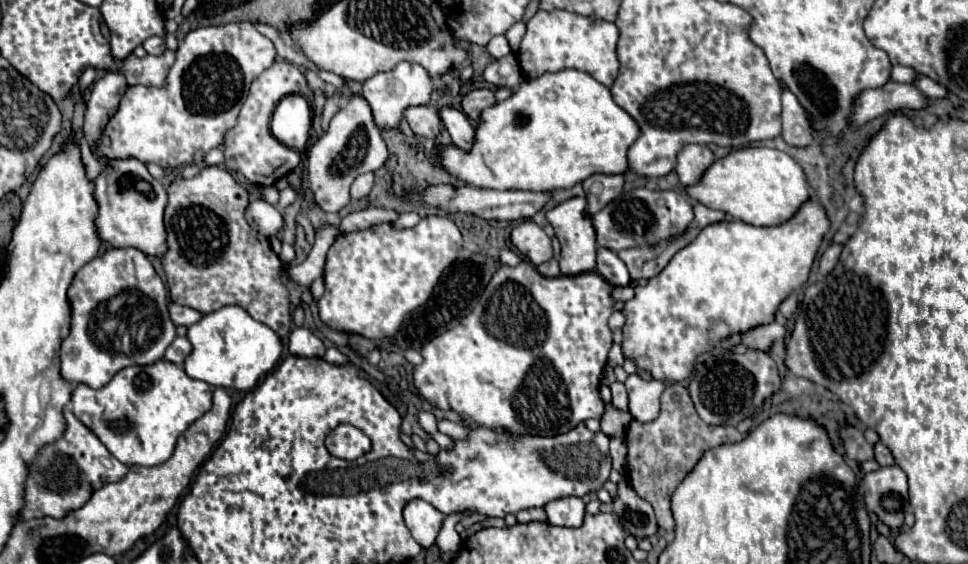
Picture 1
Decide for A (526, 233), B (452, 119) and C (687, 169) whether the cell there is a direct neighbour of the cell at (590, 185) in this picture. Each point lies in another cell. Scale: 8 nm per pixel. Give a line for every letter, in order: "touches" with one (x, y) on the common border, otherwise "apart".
A: apart
B: apart
C: apart

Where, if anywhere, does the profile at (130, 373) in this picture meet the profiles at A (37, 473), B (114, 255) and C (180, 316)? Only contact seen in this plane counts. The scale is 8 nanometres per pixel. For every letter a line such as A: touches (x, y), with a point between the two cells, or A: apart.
A: touches (97, 438)
B: touches (115, 374)
C: apart

